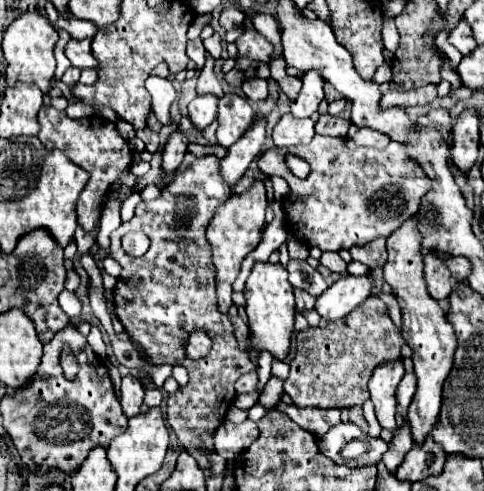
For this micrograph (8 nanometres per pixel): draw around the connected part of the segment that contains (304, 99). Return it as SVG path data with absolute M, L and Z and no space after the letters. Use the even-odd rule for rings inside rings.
M306 72L304 78L302 78L302 90L300 90L300 96L296 98L296 102L292 102L292 114L296 118L310 118L320 102L324 100L324 78L322 74L316 74L316 72Z

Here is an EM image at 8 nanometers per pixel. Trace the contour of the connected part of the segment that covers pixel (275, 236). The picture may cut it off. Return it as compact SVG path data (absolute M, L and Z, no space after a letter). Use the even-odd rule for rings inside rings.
M274 216L272 224L266 226L266 230L264 230L264 234L262 234L262 242L258 244L258 248L252 250L252 252L244 258L244 262L242 262L242 270L240 270L240 274L238 274L238 278L236 278L236 282L234 282L234 292L236 292L236 294L242 294L242 292L244 292L244 284L246 284L246 278L248 278L250 270L252 270L252 262L254 262L254 260L268 260L268 256L272 254L272 250L280 248L280 244L282 244L284 240L286 240L284 222L282 222L280 216Z

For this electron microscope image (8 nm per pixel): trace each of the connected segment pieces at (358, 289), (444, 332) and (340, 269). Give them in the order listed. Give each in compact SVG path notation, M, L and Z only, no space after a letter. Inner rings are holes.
M372 274L366 276L344 276L336 280L326 292L316 300L316 312L326 320L336 320L346 316L354 306L364 302L376 290Z
M410 216L400 228L396 228L388 240L388 262L384 264L384 280L392 286L392 294L400 302L402 310L402 336L412 348L414 374L418 378L418 390L412 404L408 406L408 422L412 428L414 442L424 442L430 434L434 422L438 420L438 410L442 402L442 384L452 368L452 358L456 350L454 328L446 318L446 310L436 298L430 296L424 280L424 254L422 254L422 234L418 230L418 218Z
M323 252L319 260L320 264L328 268L331 272L346 273L347 263L337 252Z

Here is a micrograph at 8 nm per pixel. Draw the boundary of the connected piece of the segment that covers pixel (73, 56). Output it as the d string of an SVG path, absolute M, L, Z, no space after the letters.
M90 38L86 40L68 40L66 44L66 56L76 68L96 68L94 56L90 52Z

